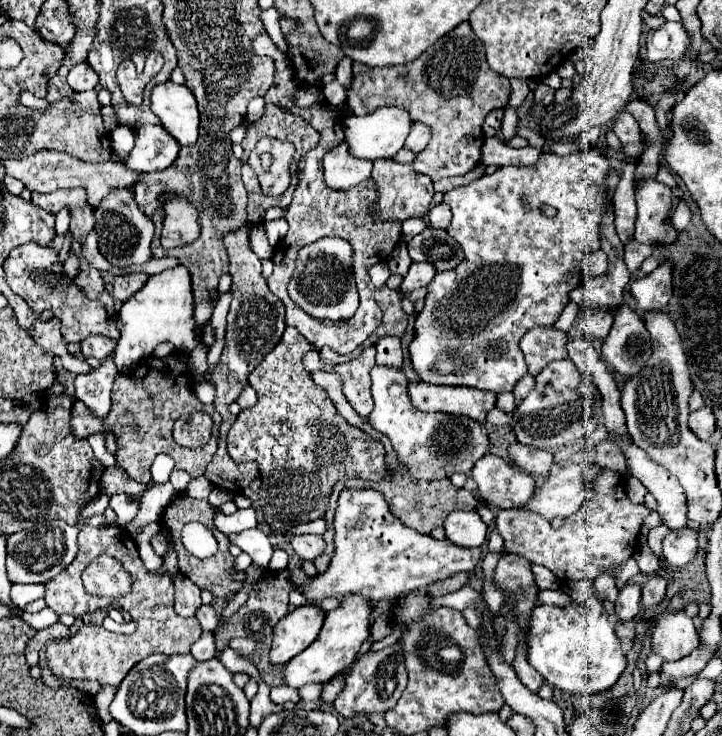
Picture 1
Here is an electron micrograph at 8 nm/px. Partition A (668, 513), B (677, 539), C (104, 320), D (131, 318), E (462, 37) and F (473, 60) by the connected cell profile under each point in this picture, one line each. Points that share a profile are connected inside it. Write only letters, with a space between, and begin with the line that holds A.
A
B
C
D
E F

